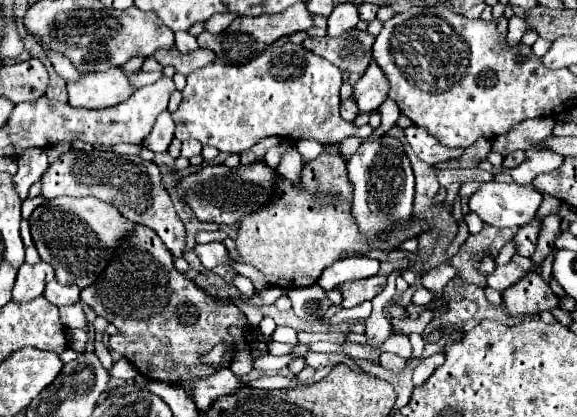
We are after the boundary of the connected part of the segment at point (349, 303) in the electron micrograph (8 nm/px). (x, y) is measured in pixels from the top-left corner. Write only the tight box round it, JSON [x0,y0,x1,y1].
[340,276,386,308]

